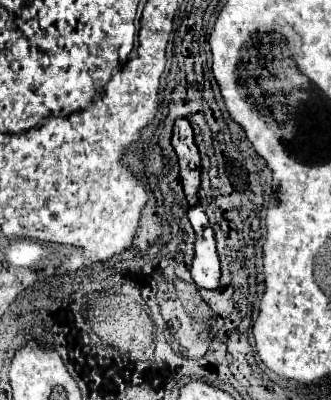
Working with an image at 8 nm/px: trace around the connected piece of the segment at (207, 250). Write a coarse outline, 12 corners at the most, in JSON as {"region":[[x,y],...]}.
{"region":[[202,206],[190,208],[196,232],[192,280],[218,290],[222,280],[214,230]]}

